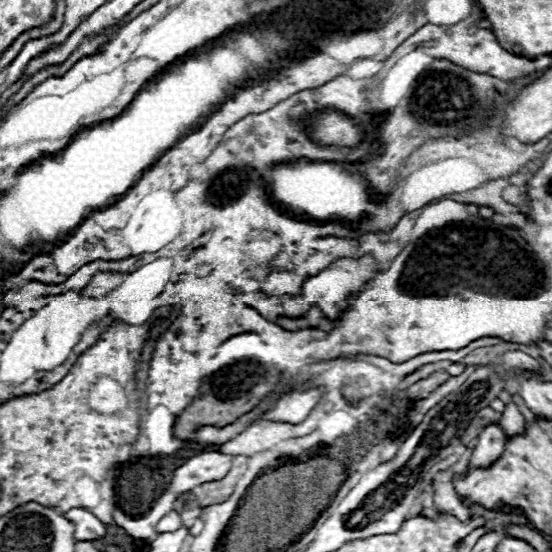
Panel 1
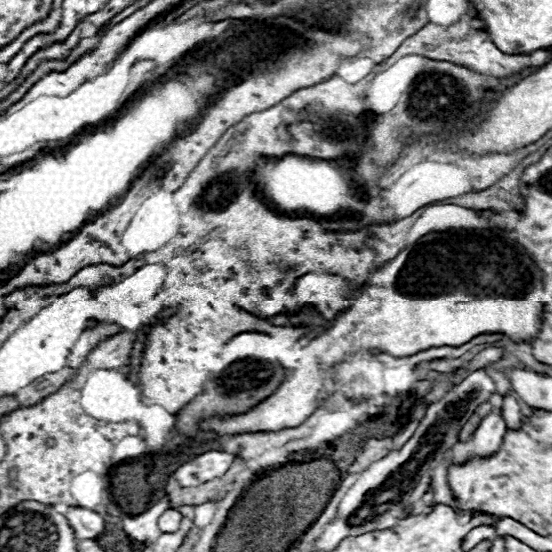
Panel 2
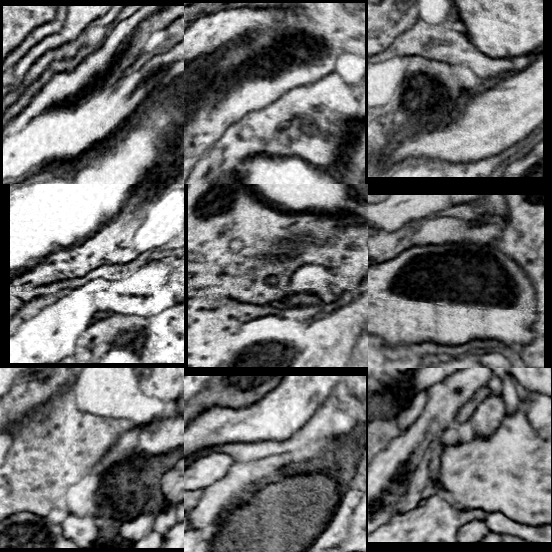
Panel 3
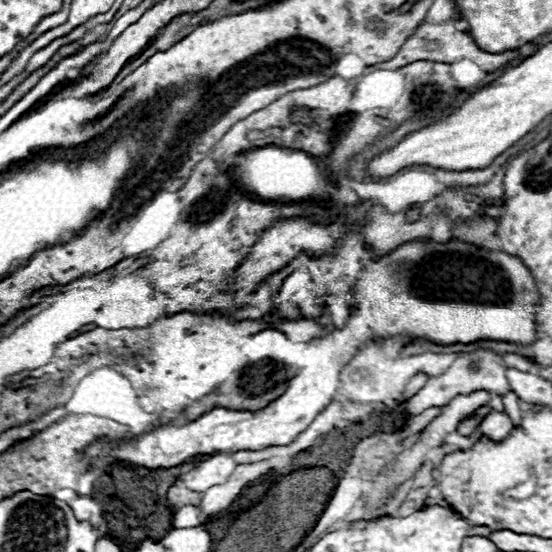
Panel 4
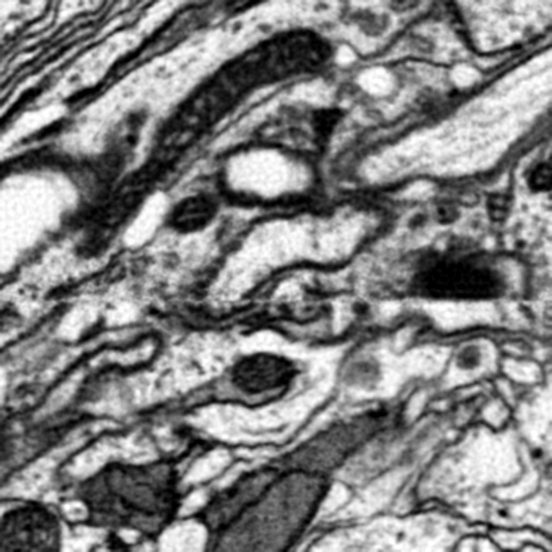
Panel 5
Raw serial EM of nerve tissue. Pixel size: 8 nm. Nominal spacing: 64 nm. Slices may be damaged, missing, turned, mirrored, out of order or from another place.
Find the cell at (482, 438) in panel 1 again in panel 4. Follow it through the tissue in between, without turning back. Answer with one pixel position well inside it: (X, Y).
(498, 426)

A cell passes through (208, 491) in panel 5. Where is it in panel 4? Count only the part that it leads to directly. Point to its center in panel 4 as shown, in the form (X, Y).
(188, 516)

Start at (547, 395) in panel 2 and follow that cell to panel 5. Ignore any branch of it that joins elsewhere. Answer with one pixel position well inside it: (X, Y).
(527, 372)

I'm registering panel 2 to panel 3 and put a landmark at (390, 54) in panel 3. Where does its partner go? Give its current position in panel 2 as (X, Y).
(397, 58)

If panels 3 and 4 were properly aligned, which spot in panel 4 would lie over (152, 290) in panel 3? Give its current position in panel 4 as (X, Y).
(141, 299)

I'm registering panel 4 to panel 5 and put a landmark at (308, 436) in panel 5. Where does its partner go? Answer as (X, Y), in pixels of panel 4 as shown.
(311, 437)

